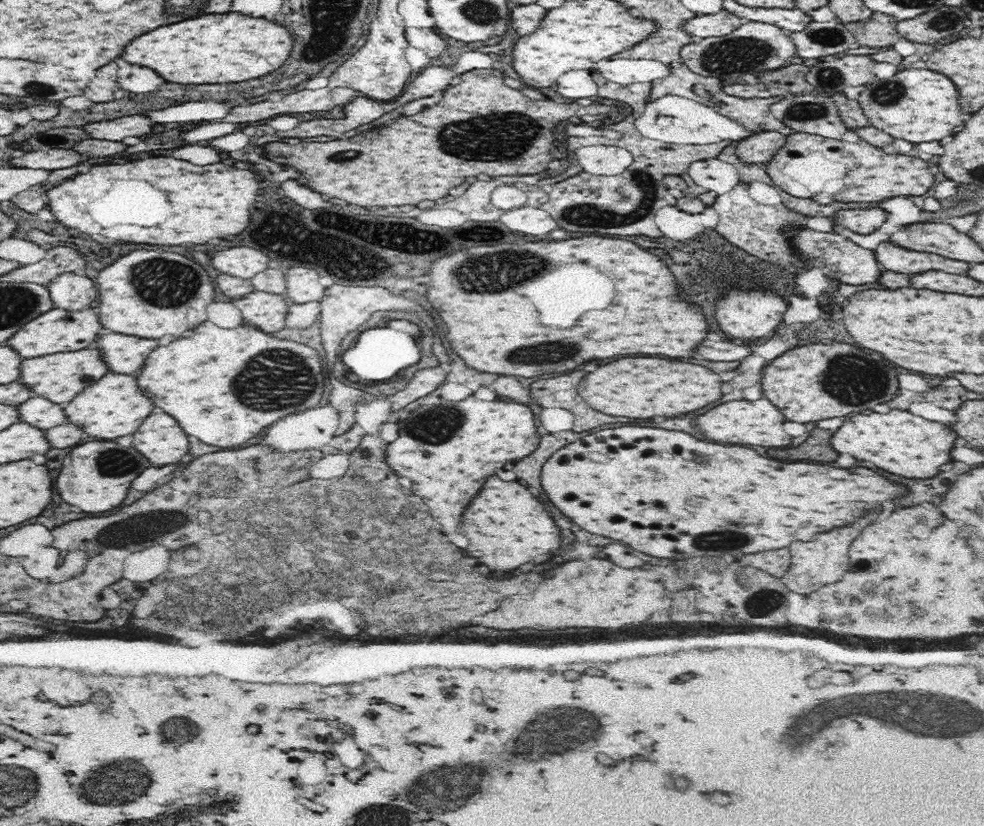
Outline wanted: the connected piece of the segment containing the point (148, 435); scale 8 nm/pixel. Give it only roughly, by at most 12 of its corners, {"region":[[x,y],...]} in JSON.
{"region":[[152,412],[134,448],[156,468],[180,464],[184,430],[166,412]]}

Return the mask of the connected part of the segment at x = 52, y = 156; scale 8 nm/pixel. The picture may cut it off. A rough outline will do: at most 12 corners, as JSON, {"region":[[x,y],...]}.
{"region":[[76,149],[30,150],[12,166],[51,171],[76,166]]}

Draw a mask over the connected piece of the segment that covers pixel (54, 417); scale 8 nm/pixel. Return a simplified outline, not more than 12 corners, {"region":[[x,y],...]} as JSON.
{"region":[[34,396],[16,407],[40,430],[67,423],[64,404]]}

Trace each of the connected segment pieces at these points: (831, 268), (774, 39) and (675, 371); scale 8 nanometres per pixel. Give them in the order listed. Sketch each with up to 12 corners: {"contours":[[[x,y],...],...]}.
{"contours":[[[800,228],[790,246],[806,268],[844,284],[879,282],[875,251]],[[744,21],[681,48],[700,76],[744,83],[794,58],[788,32]],[[620,358],[584,376],[598,412],[674,418],[722,396],[688,362]]]}

